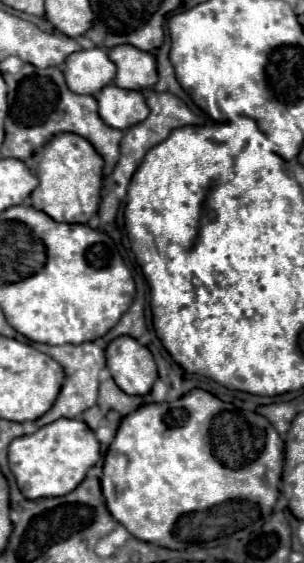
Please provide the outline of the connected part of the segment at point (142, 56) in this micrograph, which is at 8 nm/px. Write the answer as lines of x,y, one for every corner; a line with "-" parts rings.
127,44
111,48
109,58
117,66
117,86
123,86
127,90
145,90
157,82
157,66
153,54

